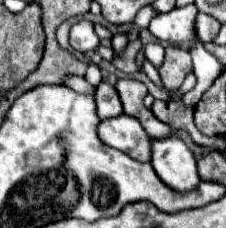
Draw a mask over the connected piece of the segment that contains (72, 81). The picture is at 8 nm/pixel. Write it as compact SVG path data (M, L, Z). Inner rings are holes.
M73 75L73 77L65 77L63 85L67 85L67 87L73 89L73 91L79 91L79 93L93 93L93 91L95 91L83 77L77 77L77 75Z

